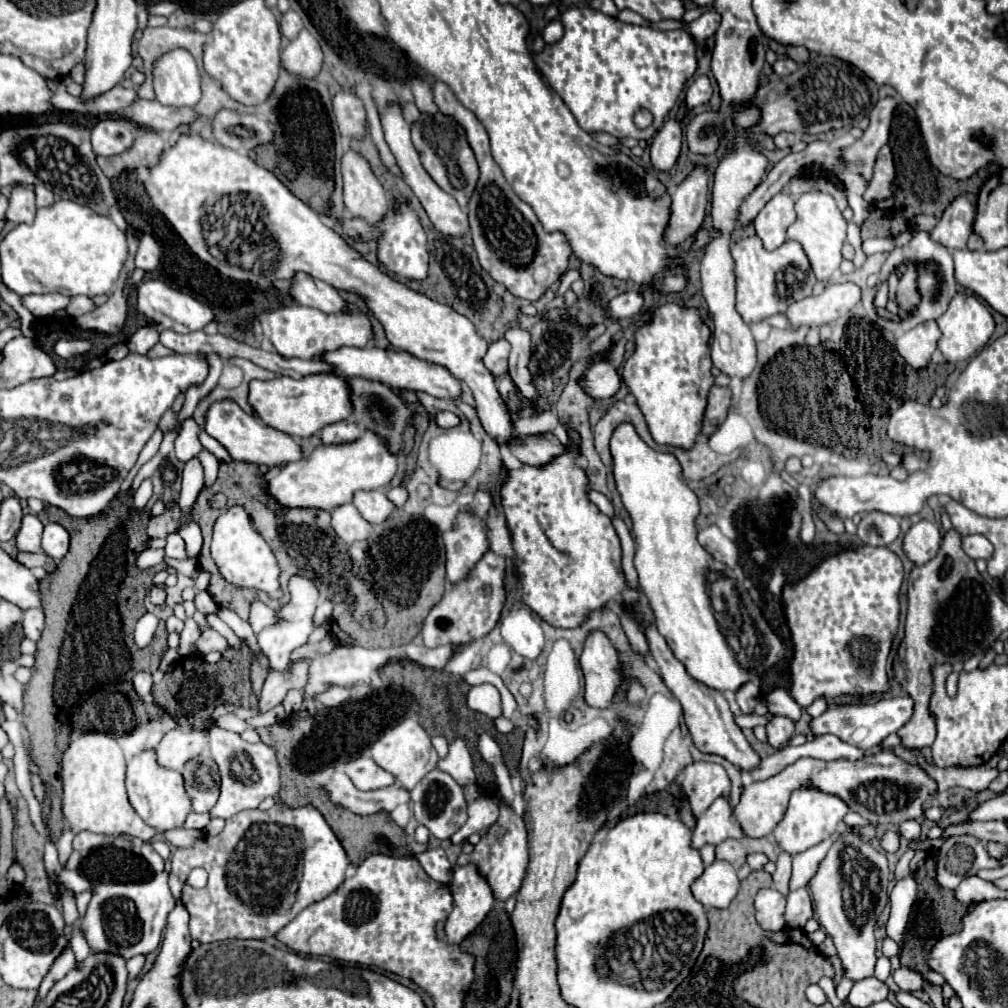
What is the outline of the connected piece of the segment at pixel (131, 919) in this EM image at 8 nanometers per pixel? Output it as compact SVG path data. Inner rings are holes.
M64 871L64 875L60 877L60 883L64 887L70 885L70 889L94 889L92 899L88 903L88 909L86 909L84 917L80 919L80 931L84 933L92 953L116 953L116 955L124 957L126 961L136 957L136 955L148 955L148 953L156 951L160 937L162 937L162 929L166 925L166 917L176 905L172 891L168 887L168 873L166 871L156 873L154 879L150 879L146 883L98 883L98 885L92 885L90 881L84 881L84 879L78 879L78 875L72 871Z

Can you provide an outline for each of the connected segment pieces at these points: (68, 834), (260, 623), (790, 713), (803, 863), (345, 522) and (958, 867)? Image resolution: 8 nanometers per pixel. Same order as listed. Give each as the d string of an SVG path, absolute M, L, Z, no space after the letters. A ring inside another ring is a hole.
M66 829L66 831L62 833L62 837L56 841L56 849L58 849L58 857L60 857L62 867L66 865L70 853L72 853L72 839L74 839L74 833L72 833L70 829Z
M254 601L248 621L250 621L254 633L260 633L264 627L274 625L278 621L278 617L276 617L274 609L268 609L268 605L264 605L262 601Z
M774 689L764 697L768 711L773 715L791 718L797 722L802 714L802 707L792 701L792 697L786 693L786 689Z
M840 833L828 837L826 841L822 841L822 843L816 845L816 847L810 847L810 849L804 851L804 853L794 855L794 859L792 859L792 879L790 879L790 885L788 885L790 891L808 885L808 881L812 879L812 875L814 875L818 863L824 859L824 855L828 853L830 845L838 839L838 835L840 835Z
M348 503L342 505L338 509L332 511L332 527L338 533L338 537L346 543L354 543L354 541L364 541L372 535L374 527L368 525L368 521L364 521L358 513L358 509Z
M972 835L948 837L940 847L938 855L938 883L948 889L956 889L962 879L976 875L980 869L996 869L1006 865L1006 861L996 861L988 857L984 843Z

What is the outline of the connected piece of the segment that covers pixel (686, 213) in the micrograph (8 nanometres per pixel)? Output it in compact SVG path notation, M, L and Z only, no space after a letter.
M696 167L672 193L672 205L670 205L670 219L668 229L664 233L666 243L674 243L674 247L684 245L684 241L696 233L704 219L704 207L706 207L706 191L708 191L708 175L704 167Z

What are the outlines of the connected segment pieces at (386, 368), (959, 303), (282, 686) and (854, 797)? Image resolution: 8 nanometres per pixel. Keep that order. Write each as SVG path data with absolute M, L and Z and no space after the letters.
M340 347L338 351L326 353L324 359L332 363L338 371L346 373L348 377L366 377L366 379L376 379L380 383L386 383L394 389L410 389L410 391L426 391L432 397L438 399L450 399L450 401L460 401L462 395L462 381L452 377L448 369L436 363L428 363L424 359L418 359L406 351L394 353L394 351L384 351L378 347Z
M958 291L956 297L952 297L946 313L938 319L938 327L942 331L942 337L938 341L938 349L944 353L946 361L950 363L958 363L958 361L966 361L968 357L972 357L976 351L980 351L990 335L994 333L994 319L988 311L988 307L972 293L966 293L966 291Z
M310 661L296 663L290 671L274 671L274 669L270 669L270 673L266 677L266 683L264 683L262 691L260 691L256 709L260 713L268 713L274 705L278 705L284 699L288 689L292 689L292 687L302 689L306 685L308 663Z
M882 749L874 755L866 755L856 761L850 759L820 761L804 757L792 765L786 765L774 777L744 787L740 803L734 807L732 815L748 837L768 837L776 823L780 821L780 817L784 815L792 791L802 787L832 793L840 797L850 807L850 811L860 813L870 823L880 825L900 825L908 819L922 819L924 803L934 799L938 793L936 781L924 769L910 765L902 757L894 755L890 749Z

